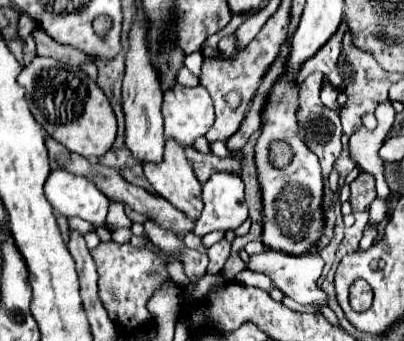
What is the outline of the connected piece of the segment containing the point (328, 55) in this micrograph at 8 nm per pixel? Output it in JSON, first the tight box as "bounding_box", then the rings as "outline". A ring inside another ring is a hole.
{"bounding_box":[296,18,349,86],"outline":[[[343,18],[341,28],[337,28],[335,36],[315,56],[311,56],[307,62],[301,64],[301,68],[297,70],[296,74],[298,83],[302,83],[315,70],[323,72],[333,86],[337,86],[337,82],[341,82],[339,68],[337,68],[337,60],[339,60],[339,54],[341,54],[341,40],[343,40],[343,36],[347,32],[349,32],[349,22],[347,22],[347,18]]]}

